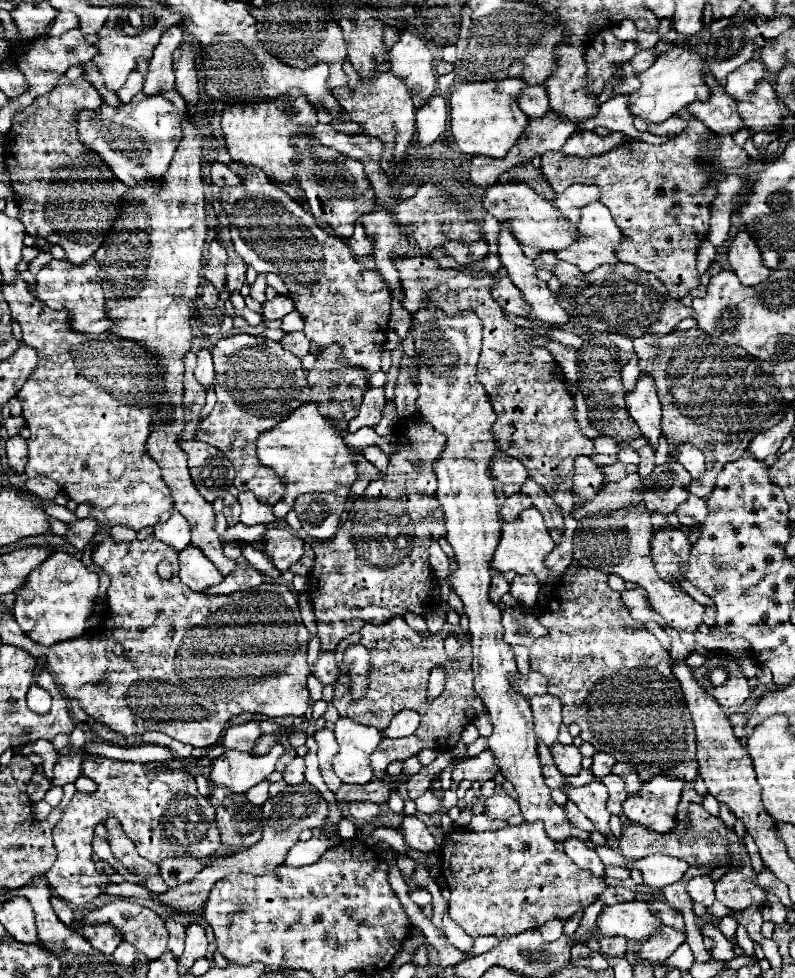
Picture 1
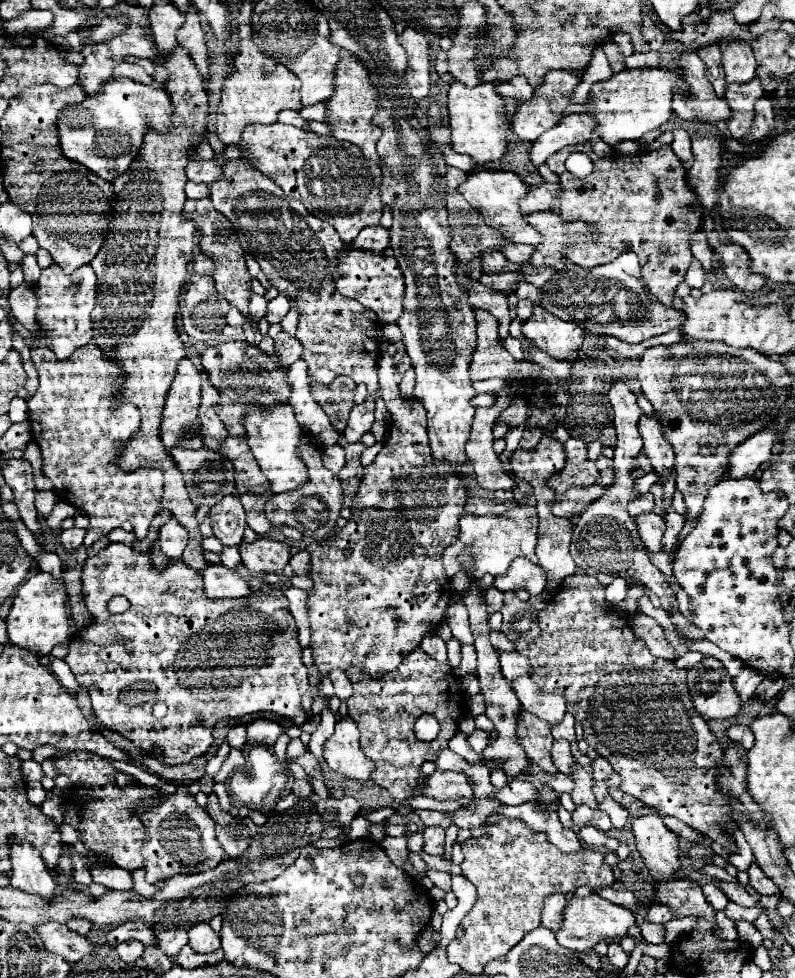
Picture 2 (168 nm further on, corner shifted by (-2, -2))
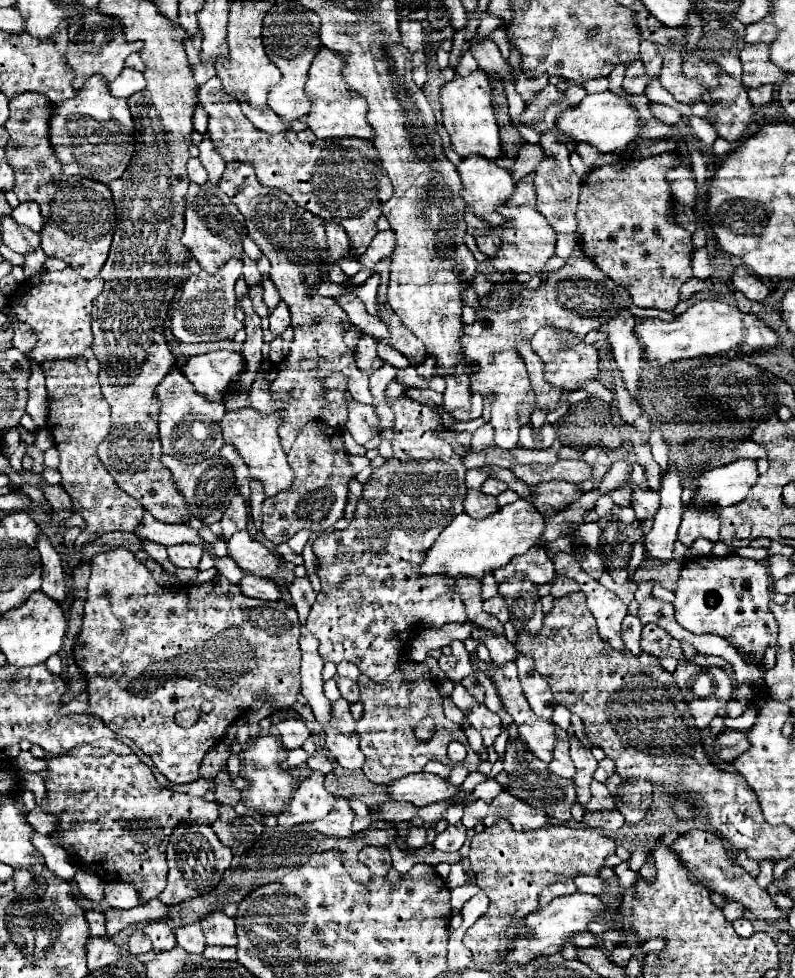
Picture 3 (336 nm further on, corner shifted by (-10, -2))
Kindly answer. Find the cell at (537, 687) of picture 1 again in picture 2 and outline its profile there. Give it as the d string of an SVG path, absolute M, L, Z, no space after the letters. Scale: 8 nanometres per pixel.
M497 652L497 654L499 654L499 662L501 662L501 672L509 682L515 678L521 678L521 676L531 676L527 658L521 656L519 652Z

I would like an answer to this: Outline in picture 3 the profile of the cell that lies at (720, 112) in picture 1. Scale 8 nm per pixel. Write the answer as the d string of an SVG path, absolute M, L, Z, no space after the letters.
M669 44L669 46L661 46L661 54L663 54L663 68L659 74L659 82L666 90L673 94L673 98L677 102L683 102L687 106L693 106L695 102L705 102L705 104L713 104L711 92L709 88L705 88L697 78L689 78L681 72L681 48L678 44Z

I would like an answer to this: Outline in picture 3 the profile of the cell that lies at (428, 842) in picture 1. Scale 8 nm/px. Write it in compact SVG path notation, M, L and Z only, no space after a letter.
M449 824L449 826L445 828L445 832L437 834L433 846L435 846L437 850L441 850L441 852L457 852L457 850L463 846L463 842L465 842L465 832L467 832L467 830L463 830L461 824L457 824L457 826Z

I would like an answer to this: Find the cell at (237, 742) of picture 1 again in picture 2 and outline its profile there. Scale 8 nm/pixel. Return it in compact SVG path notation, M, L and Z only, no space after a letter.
M259 718L247 726L247 742L259 742L265 746L273 746L283 732L285 728L279 722Z

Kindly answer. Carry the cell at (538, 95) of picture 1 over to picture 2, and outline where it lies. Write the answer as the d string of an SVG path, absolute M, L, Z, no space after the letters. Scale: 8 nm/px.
M513 78L509 82L503 82L497 86L497 94L505 96L505 98L513 98L517 102L525 102L531 98L533 88L525 78Z

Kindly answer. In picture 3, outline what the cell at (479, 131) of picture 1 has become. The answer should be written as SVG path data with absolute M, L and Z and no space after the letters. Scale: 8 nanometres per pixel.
M477 70L465 78L455 78L453 82L447 82L441 88L441 104L443 104L443 126L451 136L453 150L461 158L477 154L489 160L497 160L501 156L501 138L499 138L499 126L495 120L493 90L483 70Z

